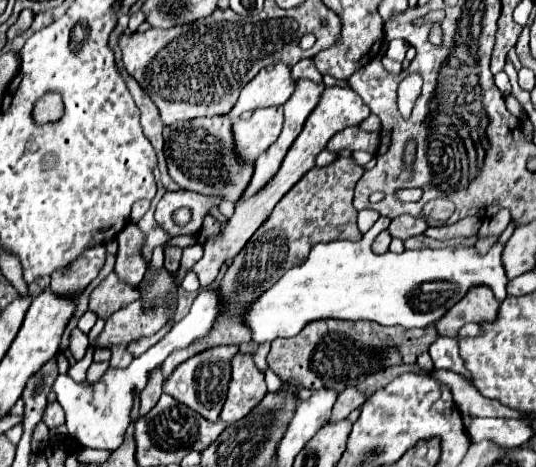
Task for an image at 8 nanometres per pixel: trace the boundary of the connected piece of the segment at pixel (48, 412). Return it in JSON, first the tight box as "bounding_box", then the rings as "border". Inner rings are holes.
{"bounding_box":[43,401,65,429],"border":[[[55,401],[55,403],[49,403],[49,405],[45,407],[43,421],[45,421],[45,425],[47,425],[49,429],[55,429],[55,427],[59,427],[59,425],[63,425],[63,423],[65,423],[63,409],[61,409],[61,405],[59,405],[57,401]]]}

